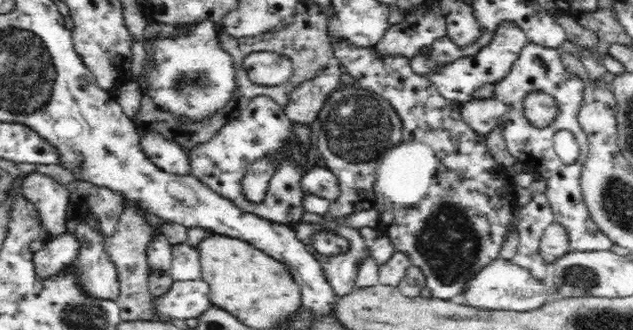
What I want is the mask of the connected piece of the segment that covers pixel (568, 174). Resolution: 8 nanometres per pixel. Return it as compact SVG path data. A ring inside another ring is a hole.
M529 41L520 51L520 56L510 65L508 76L498 80L495 86L493 97L473 98L470 102L460 104L461 120L466 121L474 131L482 133L484 136L494 128L502 128L511 156L524 162L527 167L531 167L538 174L538 178L546 180L547 188L544 194L550 201L555 221L568 227L568 231L570 231L568 234L570 235L569 250L609 249L613 242L610 237L606 236L606 233L600 231L597 222L590 216L581 191L581 166L586 160L589 143L586 133L579 125L577 116L585 83L579 77L565 70L559 49ZM532 92L541 92L551 96L557 106L557 115L546 126L536 127L524 115L524 100ZM559 130L570 130L576 137L579 155L576 162L572 164L562 161L552 146L552 137Z

